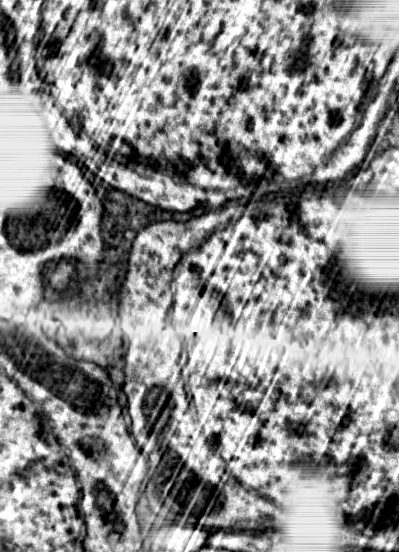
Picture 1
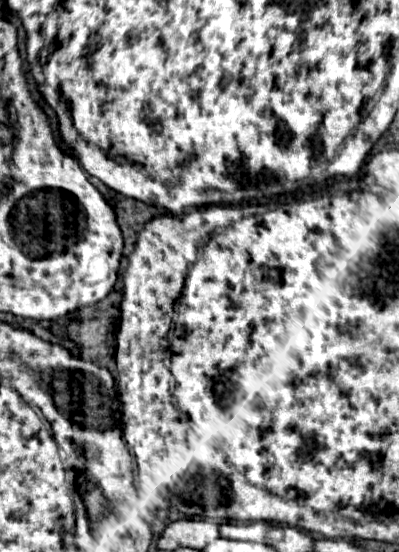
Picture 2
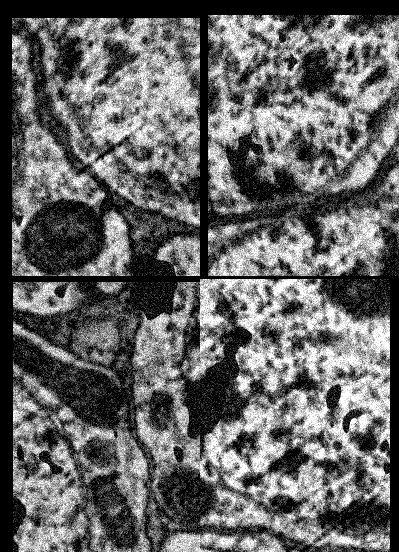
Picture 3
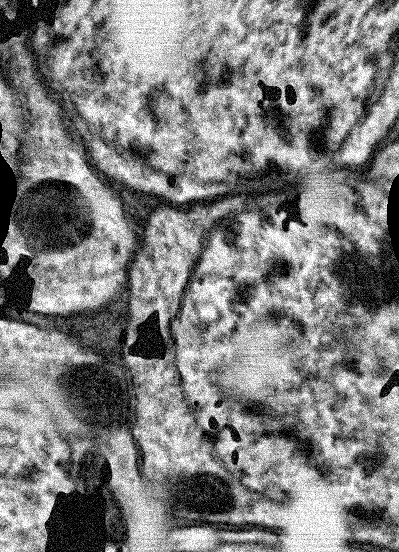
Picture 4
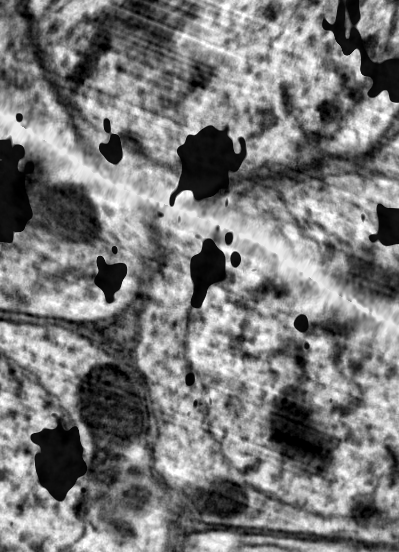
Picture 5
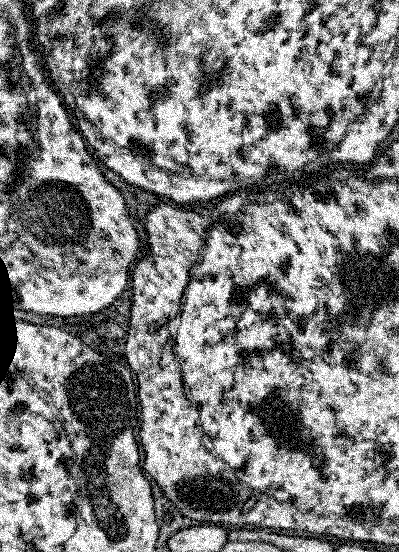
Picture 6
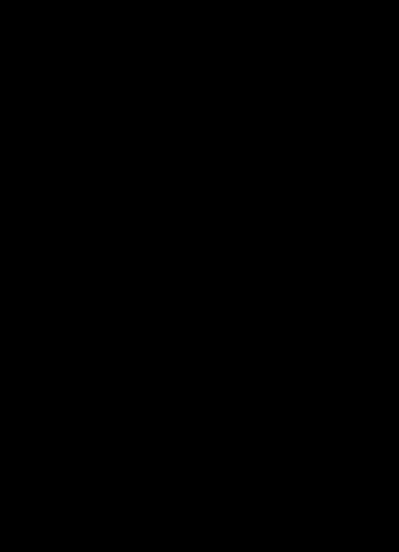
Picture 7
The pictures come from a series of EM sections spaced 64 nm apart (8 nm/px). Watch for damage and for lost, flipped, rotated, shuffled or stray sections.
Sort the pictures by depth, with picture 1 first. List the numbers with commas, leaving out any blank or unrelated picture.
1, 3, 2, 4, 6, 5

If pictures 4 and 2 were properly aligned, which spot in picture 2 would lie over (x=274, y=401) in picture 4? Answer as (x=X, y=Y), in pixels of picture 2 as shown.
(x=277, y=394)

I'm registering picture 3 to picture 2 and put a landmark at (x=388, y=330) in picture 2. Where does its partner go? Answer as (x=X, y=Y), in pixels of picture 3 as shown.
(x=373, y=338)

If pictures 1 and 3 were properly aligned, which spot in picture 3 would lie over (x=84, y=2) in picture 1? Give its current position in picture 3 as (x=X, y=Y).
(x=106, y=22)

